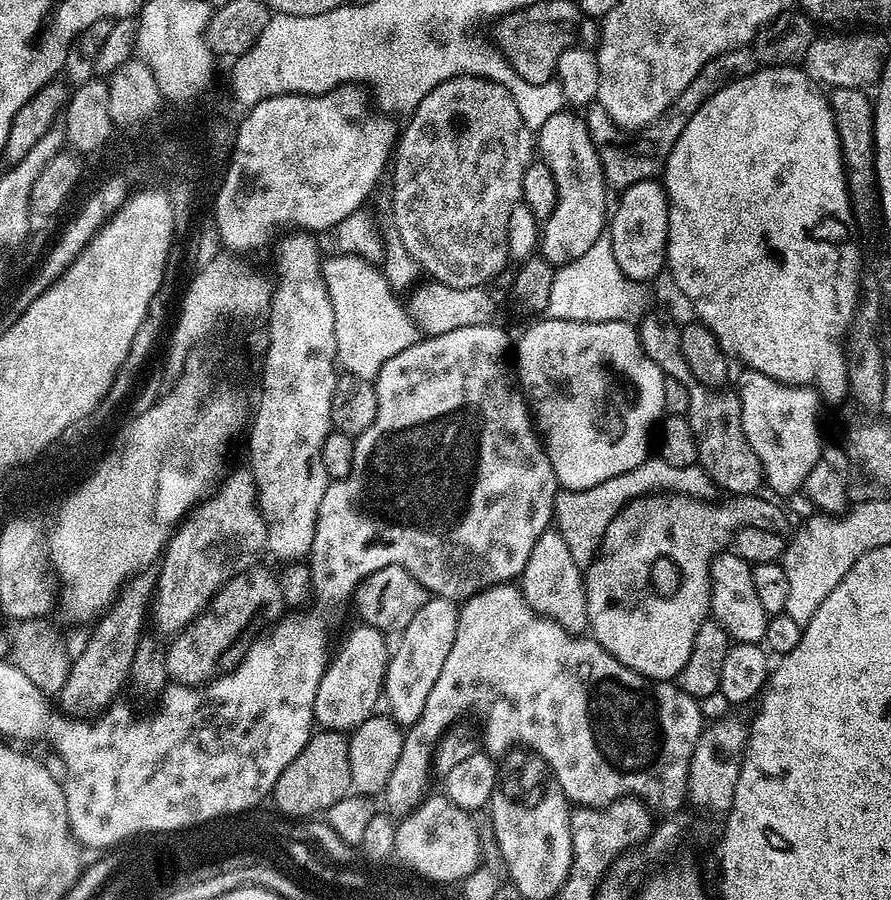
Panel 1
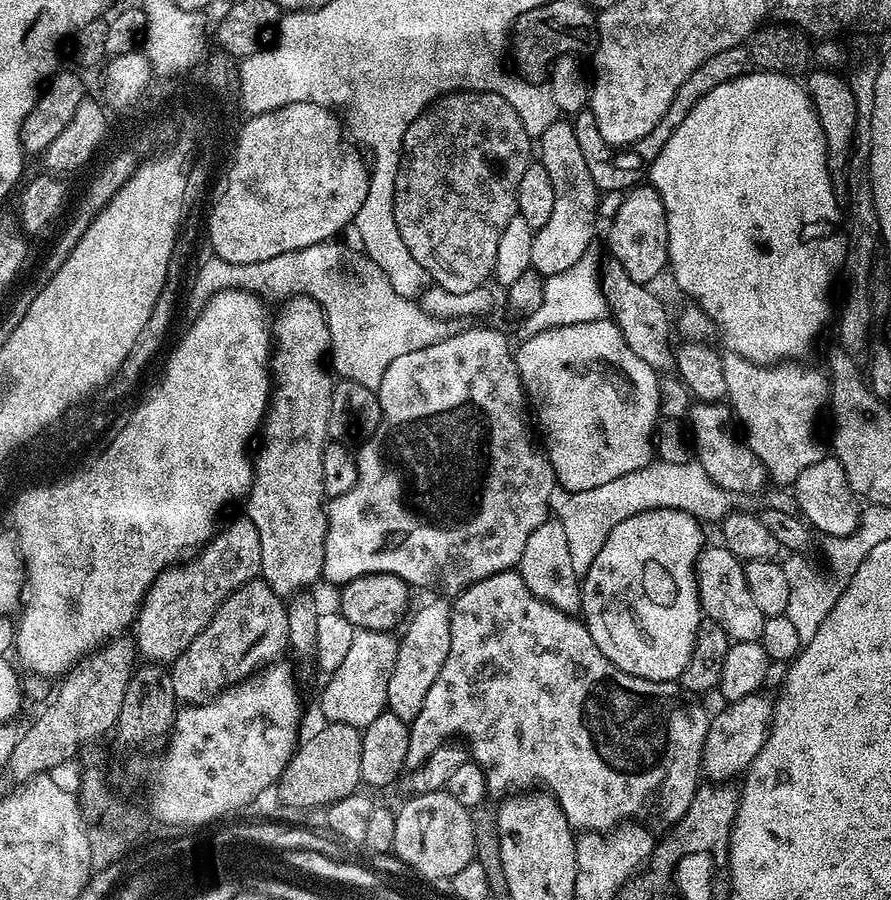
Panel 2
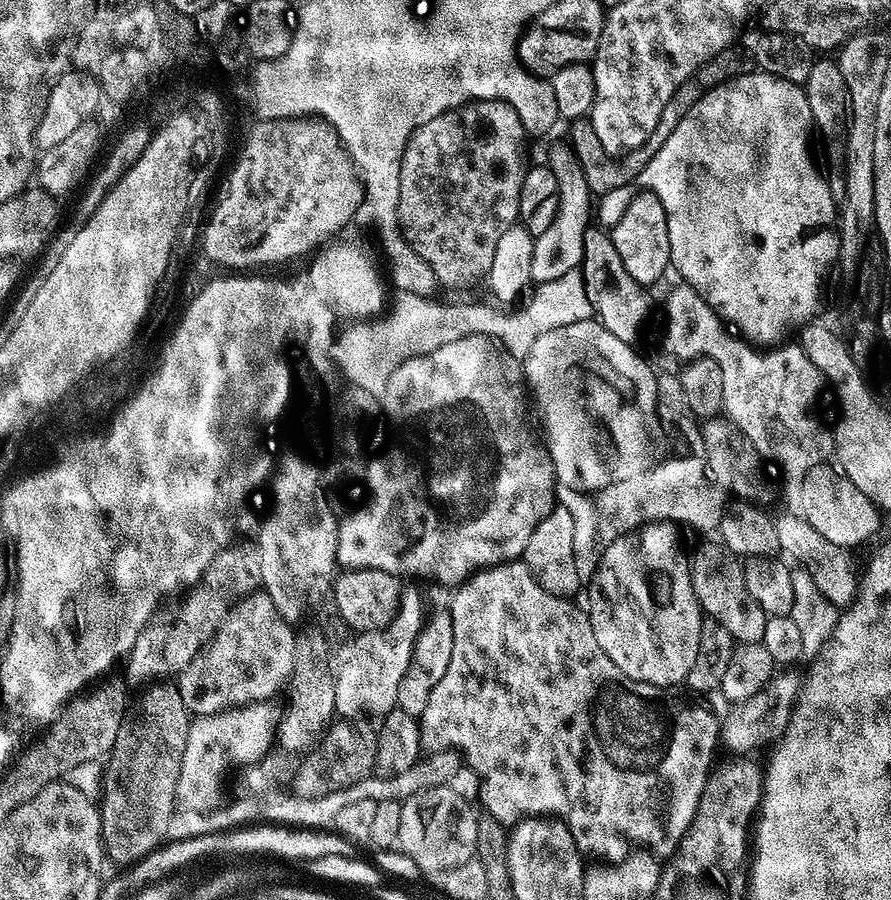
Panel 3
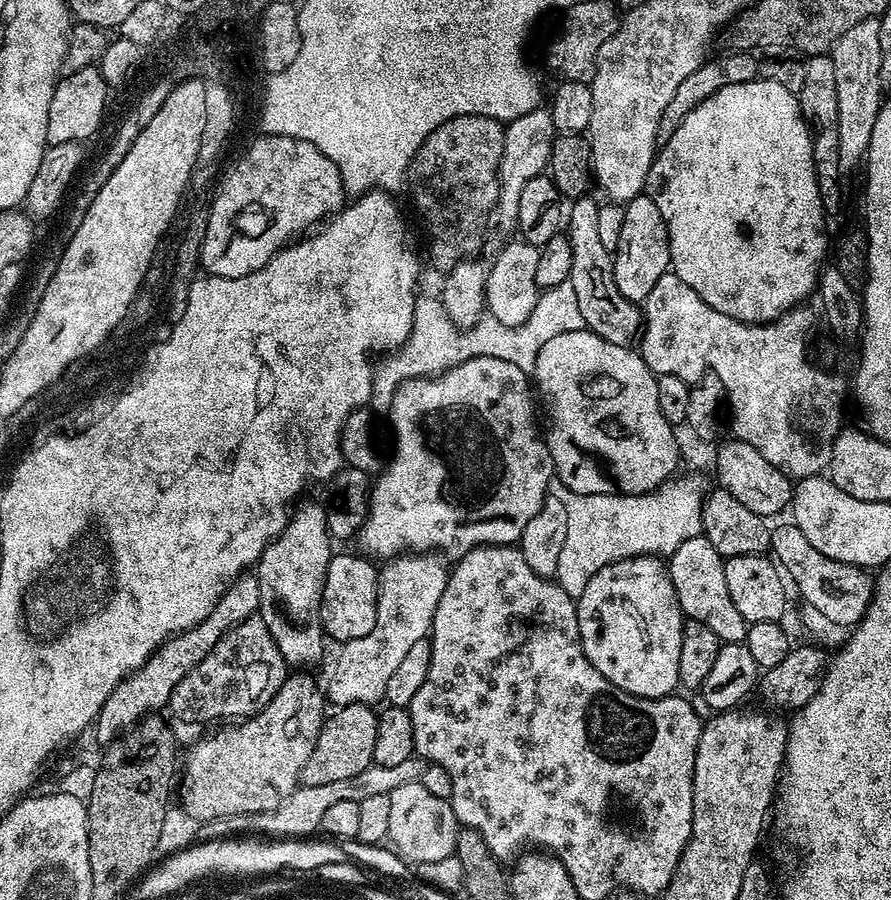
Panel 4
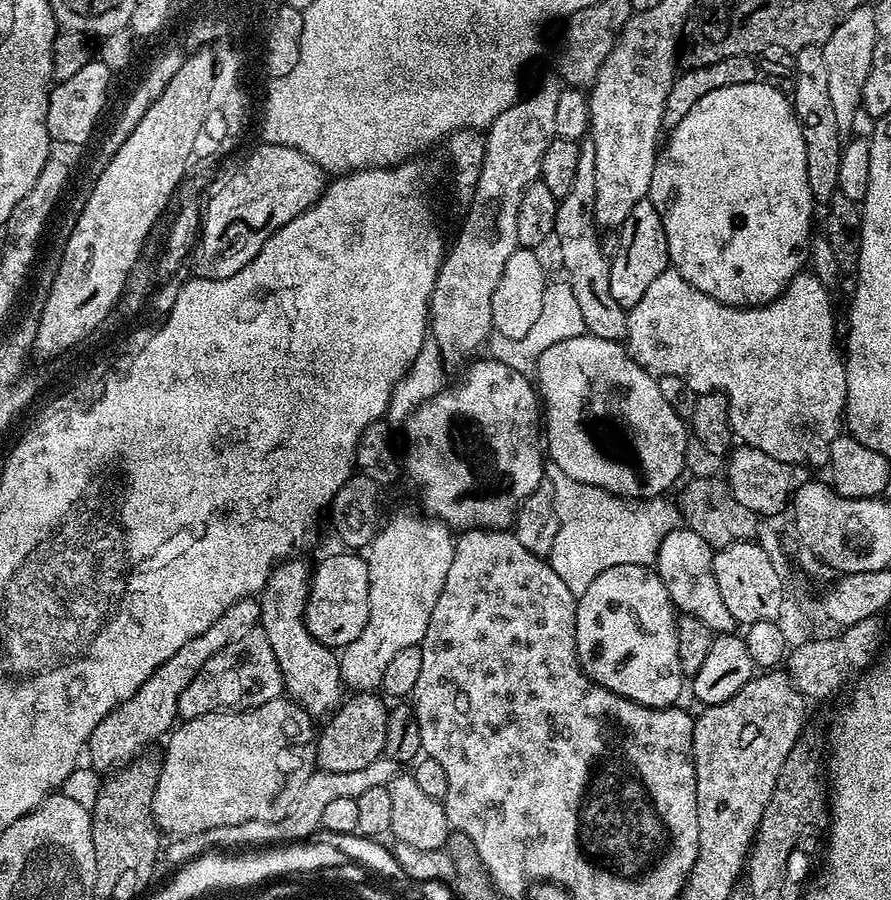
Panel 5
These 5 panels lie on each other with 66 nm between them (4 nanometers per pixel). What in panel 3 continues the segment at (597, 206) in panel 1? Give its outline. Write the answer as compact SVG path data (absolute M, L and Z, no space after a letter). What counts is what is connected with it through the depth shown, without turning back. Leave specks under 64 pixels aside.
M564 141L551 146L546 162L558 178L558 213L549 229L535 237L533 246L532 282L537 285L562 278L564 274L577 271L584 260L585 232L591 225L592 193L582 172L581 164L571 147Z

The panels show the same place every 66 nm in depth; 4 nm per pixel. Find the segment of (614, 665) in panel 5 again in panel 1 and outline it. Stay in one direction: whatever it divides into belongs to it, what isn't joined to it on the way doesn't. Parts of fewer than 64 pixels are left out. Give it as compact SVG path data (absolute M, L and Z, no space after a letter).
M675 494L646 495L629 501L610 522L604 541L601 542L599 555L584 572L584 593L586 594L588 627L591 635L610 655L618 658L622 666L648 677L649 680L672 680L679 677L682 666L686 666L686 658L690 658L690 646L694 646L694 634L710 612L708 603L710 602L712 559L731 545L735 535L736 531L732 529L732 512L722 512L722 505L719 502L696 500L694 497Z

